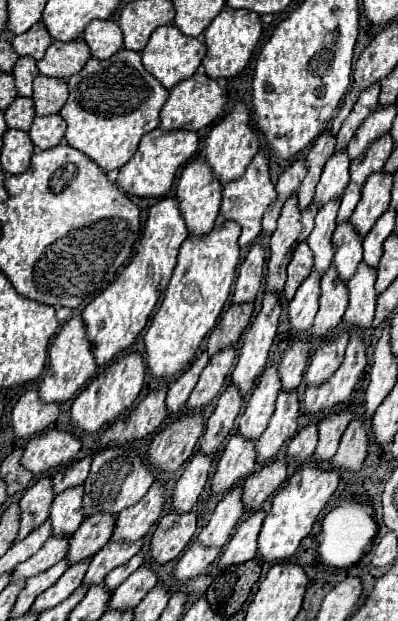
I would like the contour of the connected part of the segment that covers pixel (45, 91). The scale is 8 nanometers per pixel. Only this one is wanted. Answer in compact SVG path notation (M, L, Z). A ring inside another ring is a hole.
M37 76L33 80L33 102L37 116L49 116L59 114L59 110L67 102L67 82L63 78L49 78L49 76Z

